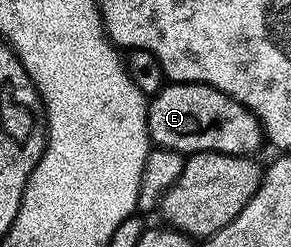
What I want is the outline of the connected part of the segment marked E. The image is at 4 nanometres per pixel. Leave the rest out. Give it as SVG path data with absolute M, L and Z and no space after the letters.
M169 82L158 94L151 96L148 138L155 146L174 149L185 157L199 151L252 157L266 143L264 127L253 111L234 101L231 95L204 83Z

